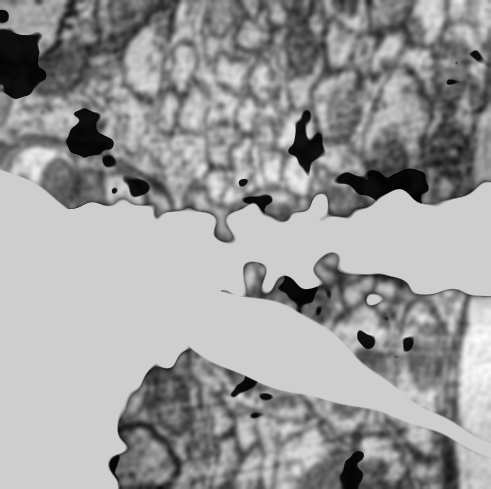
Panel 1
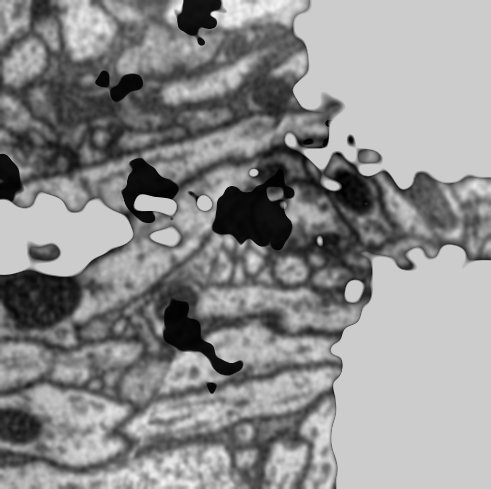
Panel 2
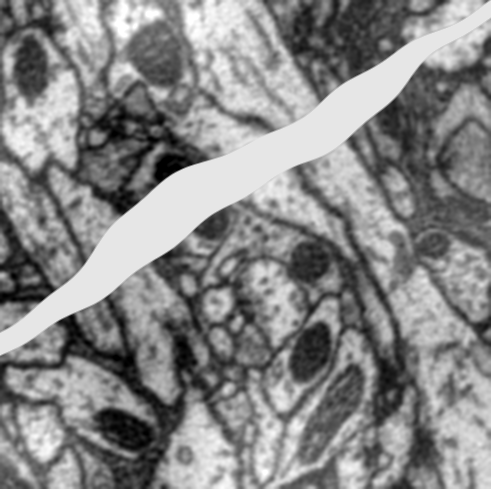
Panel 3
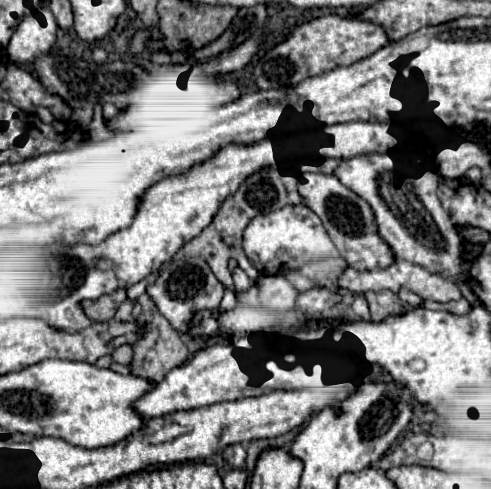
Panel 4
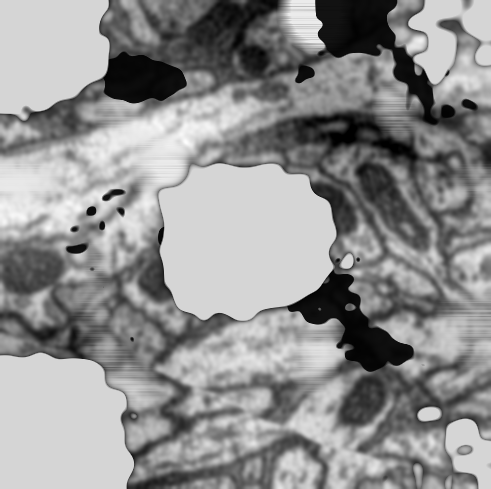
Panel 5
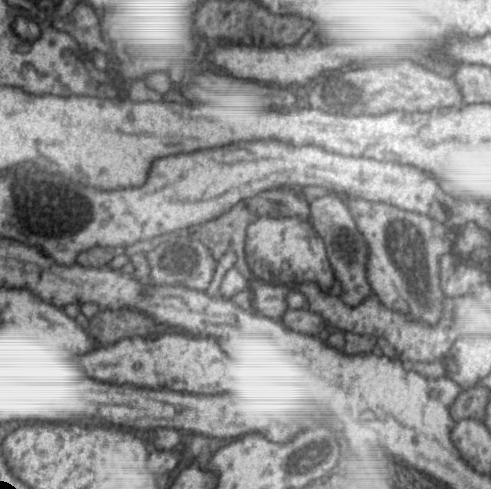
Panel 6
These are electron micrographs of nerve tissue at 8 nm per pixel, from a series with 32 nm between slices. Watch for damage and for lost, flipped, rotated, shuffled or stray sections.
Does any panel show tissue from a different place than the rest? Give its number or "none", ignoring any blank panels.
1

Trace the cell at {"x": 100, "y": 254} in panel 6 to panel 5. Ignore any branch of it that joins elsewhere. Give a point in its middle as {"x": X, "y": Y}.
{"x": 71, "y": 299}

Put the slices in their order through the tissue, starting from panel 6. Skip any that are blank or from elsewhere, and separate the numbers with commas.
6, 2, 4, 3, 5

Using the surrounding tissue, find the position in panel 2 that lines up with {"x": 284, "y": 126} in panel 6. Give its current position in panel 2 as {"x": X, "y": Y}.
{"x": 233, "y": 142}

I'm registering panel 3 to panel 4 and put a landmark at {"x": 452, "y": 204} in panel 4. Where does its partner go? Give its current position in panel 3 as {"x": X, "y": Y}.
{"x": 350, "y": 451}

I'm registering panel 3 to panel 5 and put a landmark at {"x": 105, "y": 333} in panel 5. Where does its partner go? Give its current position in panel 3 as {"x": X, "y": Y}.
{"x": 108, "y": 135}

